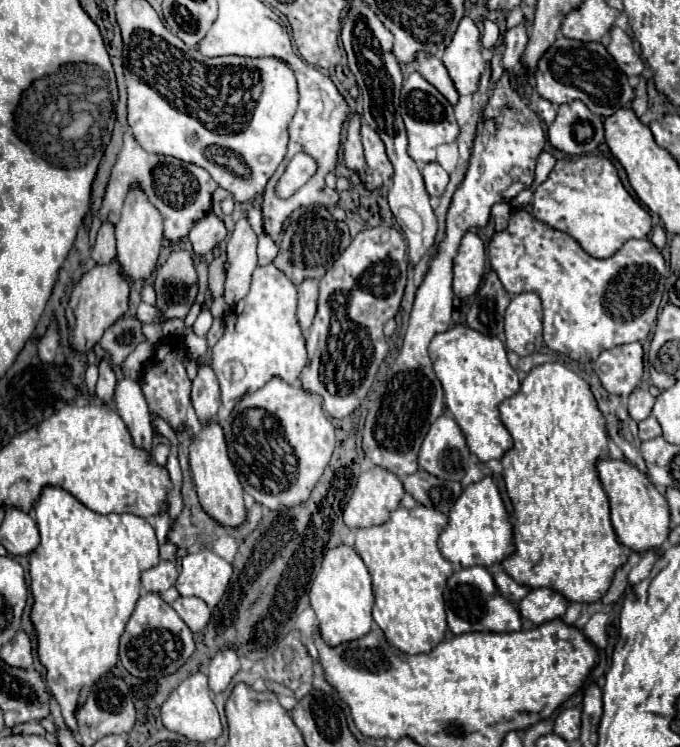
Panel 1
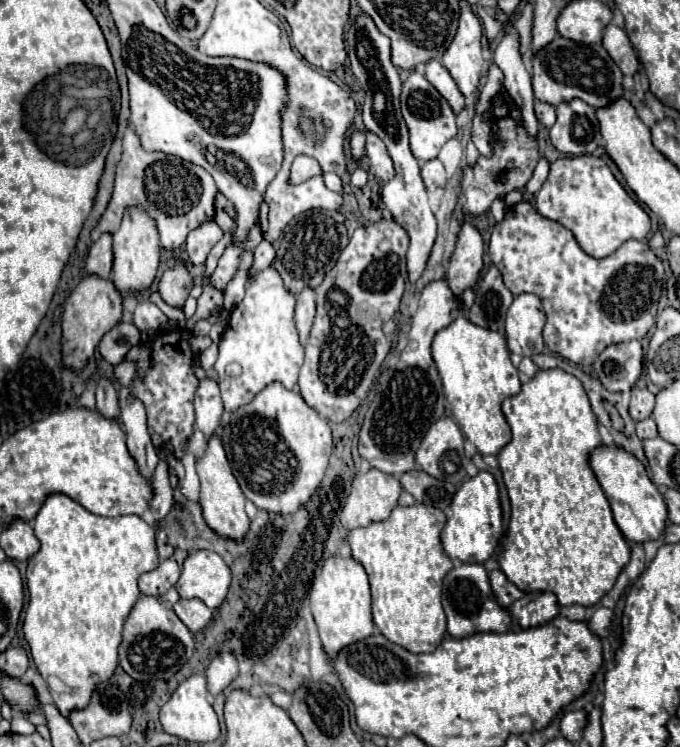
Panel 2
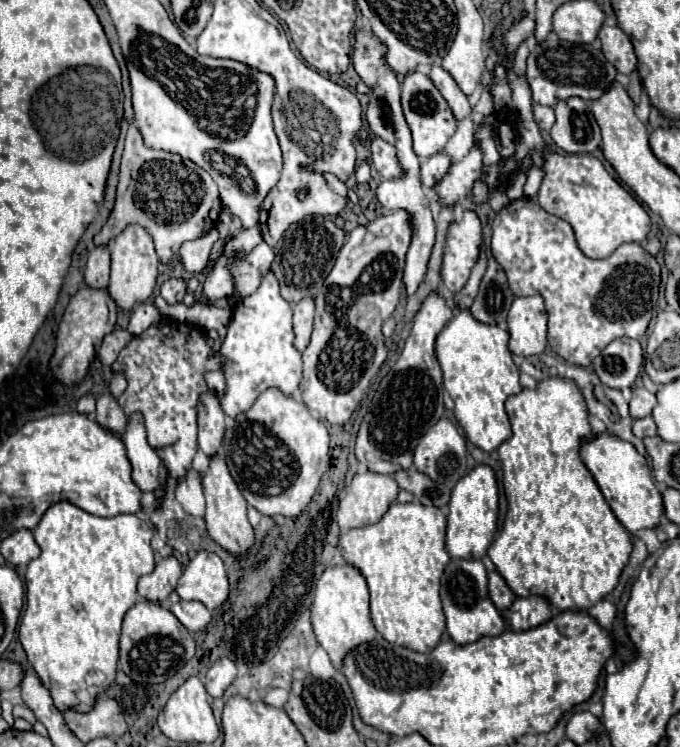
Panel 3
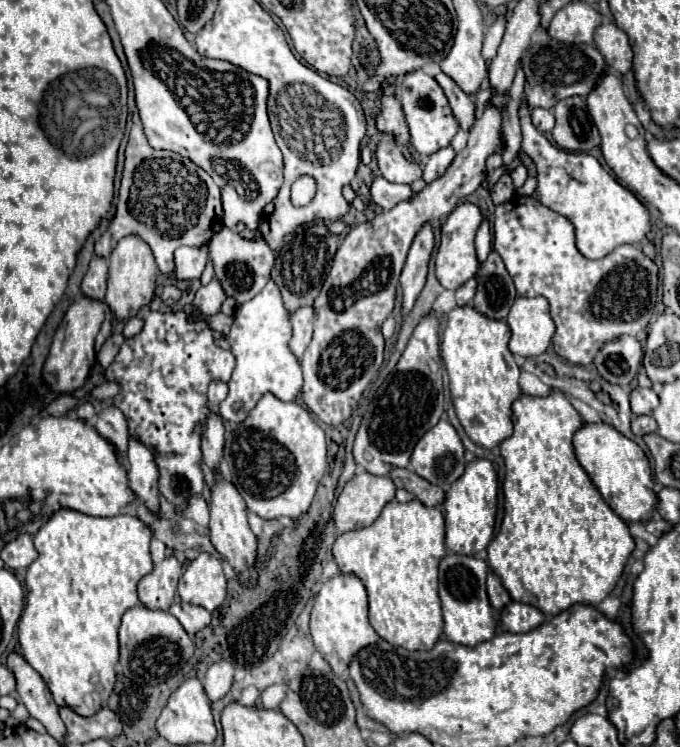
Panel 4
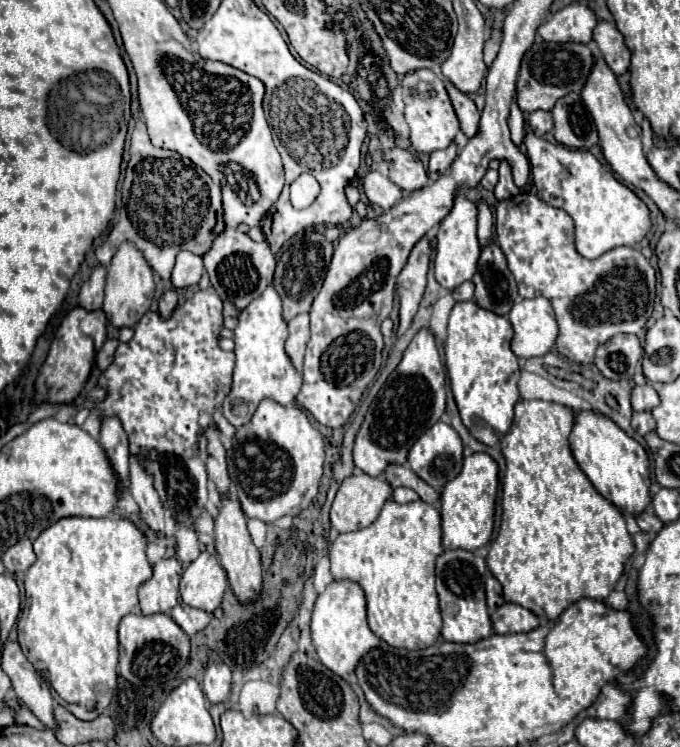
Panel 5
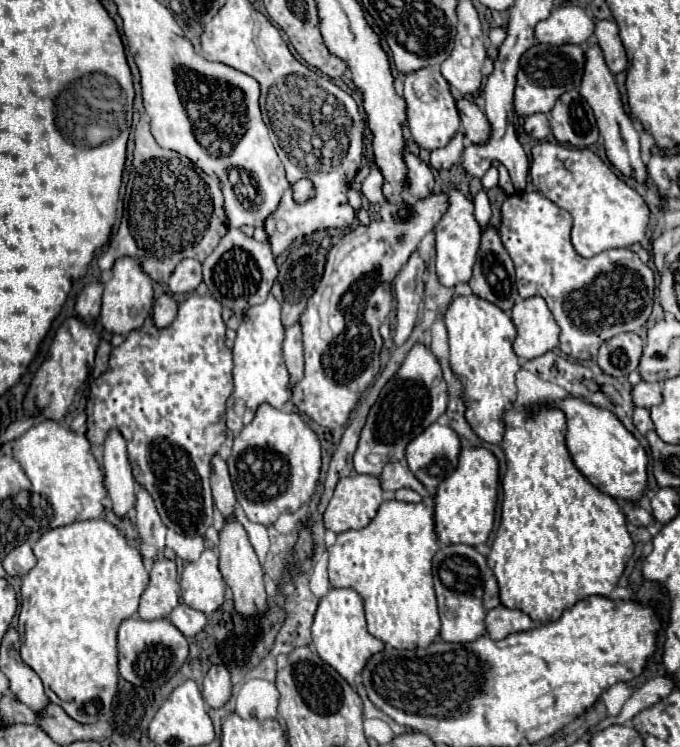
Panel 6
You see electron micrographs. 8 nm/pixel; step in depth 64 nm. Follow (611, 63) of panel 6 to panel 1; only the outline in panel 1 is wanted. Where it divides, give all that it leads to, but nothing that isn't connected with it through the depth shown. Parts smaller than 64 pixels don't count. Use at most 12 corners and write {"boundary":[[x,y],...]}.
{"boundary":[[610,30],[608,52],[628,76],[646,68],[632,38]]}

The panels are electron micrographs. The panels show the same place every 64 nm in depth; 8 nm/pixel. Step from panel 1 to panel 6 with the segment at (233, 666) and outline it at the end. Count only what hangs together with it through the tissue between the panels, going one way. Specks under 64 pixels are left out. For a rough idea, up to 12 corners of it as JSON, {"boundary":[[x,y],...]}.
{"boundary":[[212,666],[202,696],[212,708],[230,700],[230,672]]}

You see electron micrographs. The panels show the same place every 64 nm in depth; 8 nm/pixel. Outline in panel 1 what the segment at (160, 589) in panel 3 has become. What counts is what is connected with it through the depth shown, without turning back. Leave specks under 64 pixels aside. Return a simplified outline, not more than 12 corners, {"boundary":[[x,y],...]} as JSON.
{"boundary":[[174,562],[142,572],[142,588],[164,594],[178,578]]}

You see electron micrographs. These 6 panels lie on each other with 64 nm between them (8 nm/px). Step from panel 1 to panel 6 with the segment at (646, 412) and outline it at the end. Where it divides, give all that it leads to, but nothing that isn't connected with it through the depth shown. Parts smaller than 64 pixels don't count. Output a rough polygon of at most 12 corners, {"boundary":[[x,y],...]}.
{"boundary":[[640,382],[632,390],[634,406],[662,402],[658,382]]}

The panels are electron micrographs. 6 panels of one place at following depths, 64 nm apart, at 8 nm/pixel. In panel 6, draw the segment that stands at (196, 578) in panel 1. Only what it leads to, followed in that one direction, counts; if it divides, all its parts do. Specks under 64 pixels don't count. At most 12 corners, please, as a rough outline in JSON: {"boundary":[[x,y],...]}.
{"boundary":[[204,550],[182,570],[182,600],[212,614],[226,582],[218,554]]}

